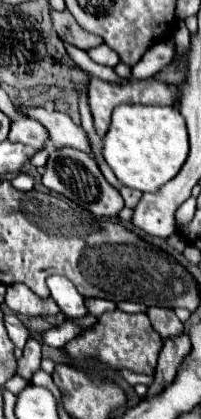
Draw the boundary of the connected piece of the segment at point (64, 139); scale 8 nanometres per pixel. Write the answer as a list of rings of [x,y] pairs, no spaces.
[[[44,107],[20,109],[20,113],[28,115],[28,117],[34,117],[36,121],[40,121],[50,131],[50,141],[52,141],[52,145],[56,149],[72,147],[72,149],[84,151],[92,159],[96,159],[86,131],[82,127],[78,127],[68,115],[64,115],[60,111],[54,111],[54,109],[44,109]]]

